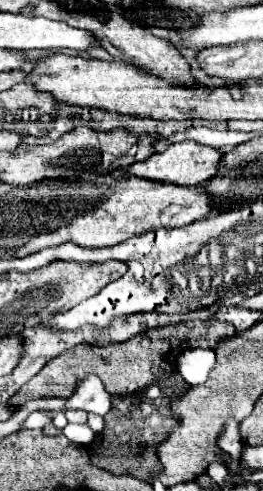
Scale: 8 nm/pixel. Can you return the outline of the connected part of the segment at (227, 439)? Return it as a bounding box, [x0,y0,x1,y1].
[218,421,244,459]

